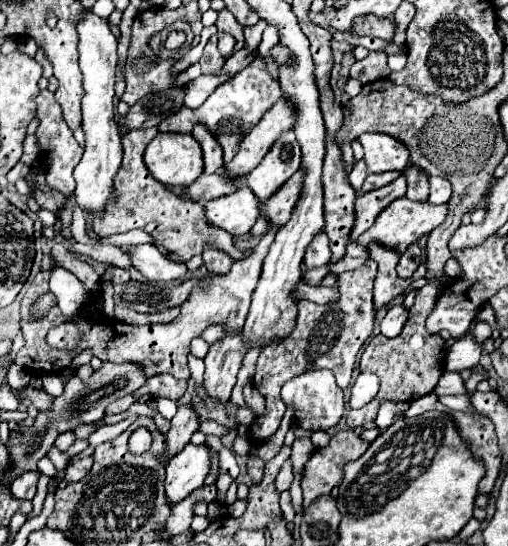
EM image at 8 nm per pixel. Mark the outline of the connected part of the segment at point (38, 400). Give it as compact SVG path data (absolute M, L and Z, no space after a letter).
M27 387L25 389L25 395L31 399L31 403L39 409L39 411L47 411L49 407L51 407L51 403L53 403L53 397L51 395L47 395L43 389L31 389L31 387Z

